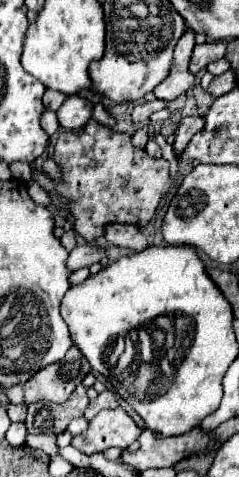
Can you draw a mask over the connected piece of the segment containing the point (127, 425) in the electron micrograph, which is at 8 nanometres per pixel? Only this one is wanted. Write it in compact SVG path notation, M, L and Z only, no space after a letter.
M103 409L89 423L89 429L77 437L73 437L71 445L79 451L91 455L101 453L109 447L127 449L141 435L135 421L121 409Z

